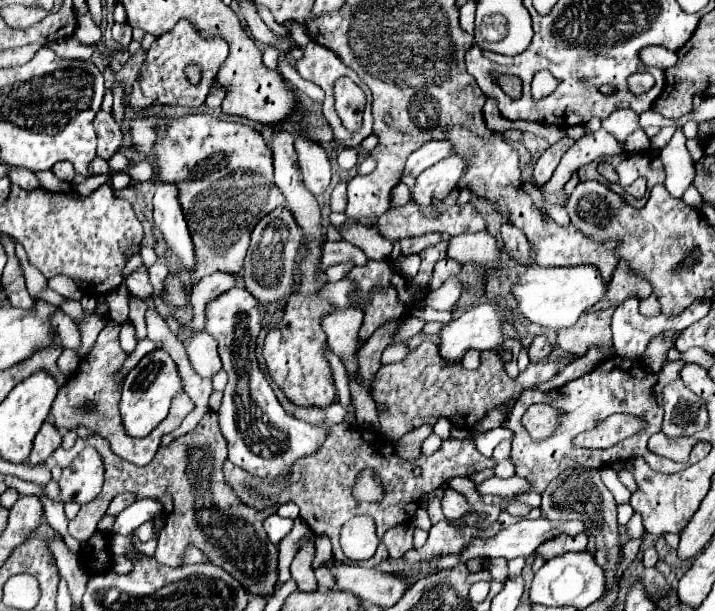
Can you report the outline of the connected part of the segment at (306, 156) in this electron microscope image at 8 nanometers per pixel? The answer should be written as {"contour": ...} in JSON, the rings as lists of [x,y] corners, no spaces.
{"contour":[[[301,134],[295,136],[295,148],[299,154],[299,166],[305,178],[305,186],[315,196],[323,194],[331,180],[331,165],[325,150],[315,142],[305,140]]]}

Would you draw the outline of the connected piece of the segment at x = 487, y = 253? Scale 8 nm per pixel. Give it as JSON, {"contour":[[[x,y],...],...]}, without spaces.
{"contour":[[[473,232],[473,234],[461,234],[461,236],[449,236],[447,238],[447,256],[463,262],[463,264],[479,264],[493,268],[499,256],[499,248],[495,238],[489,232]]]}

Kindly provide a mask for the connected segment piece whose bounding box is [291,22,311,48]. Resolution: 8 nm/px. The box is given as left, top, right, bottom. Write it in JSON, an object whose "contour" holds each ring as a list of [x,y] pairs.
{"contour":[[[293,22],[293,26],[291,26],[291,36],[295,38],[295,42],[303,48],[311,38],[307,36],[307,30],[301,26],[301,24],[297,24],[297,22]]]}

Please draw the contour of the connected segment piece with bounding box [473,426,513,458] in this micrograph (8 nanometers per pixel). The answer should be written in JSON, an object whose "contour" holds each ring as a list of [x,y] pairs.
{"contour":[[[495,428],[495,430],[489,430],[489,432],[483,432],[483,434],[475,434],[473,436],[473,442],[477,446],[477,450],[485,457],[492,457],[493,450],[501,440],[511,440],[513,438],[513,432],[507,430],[507,428]]]}

